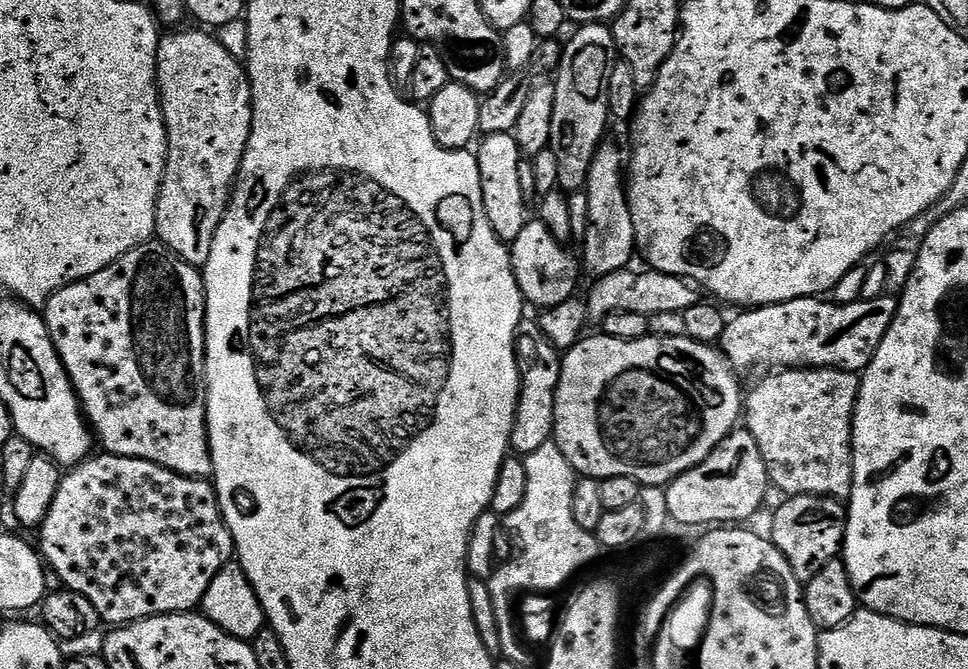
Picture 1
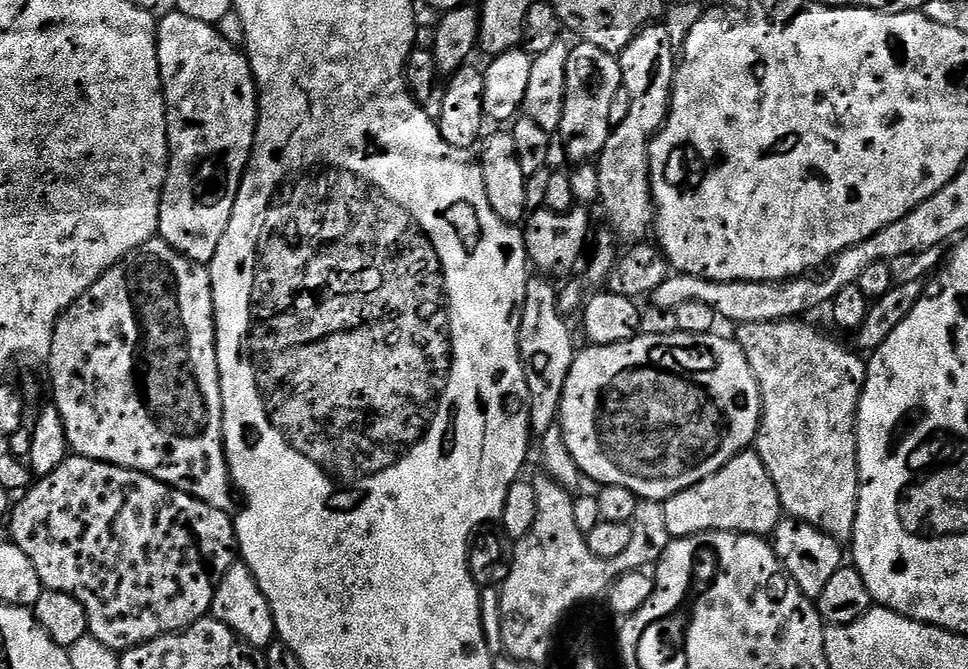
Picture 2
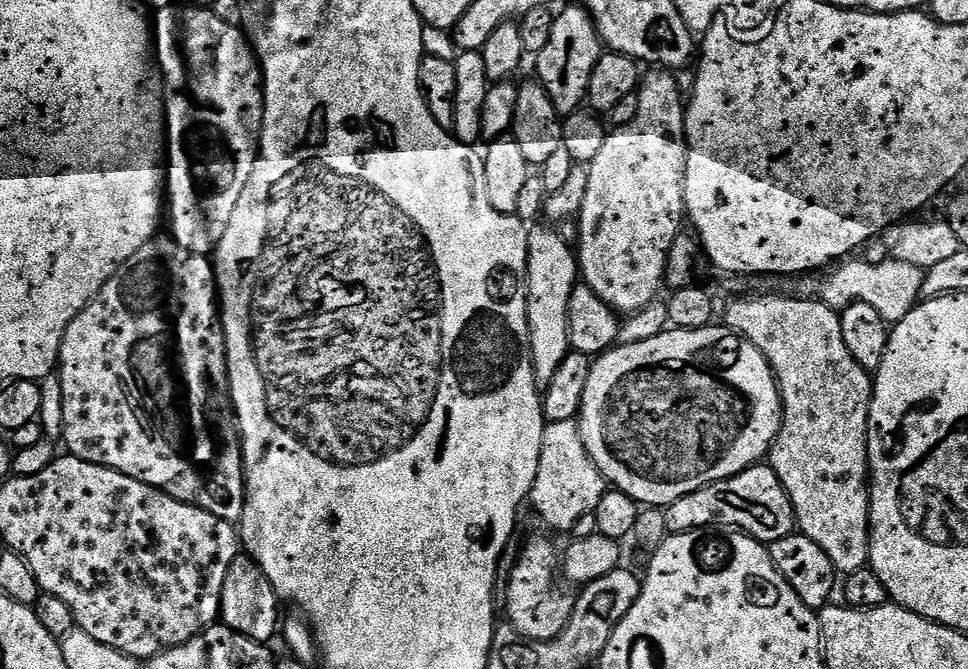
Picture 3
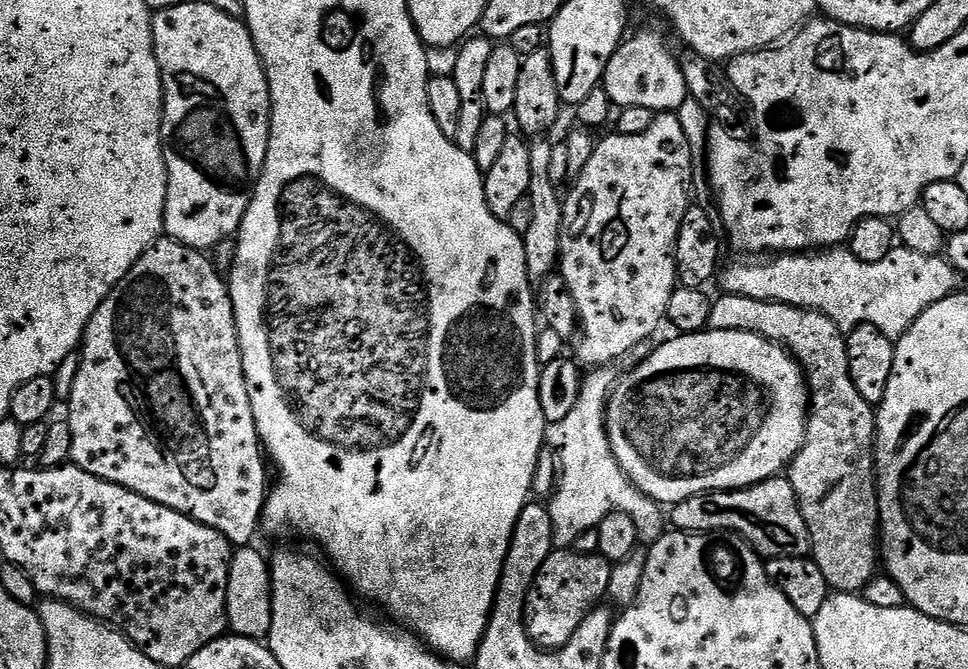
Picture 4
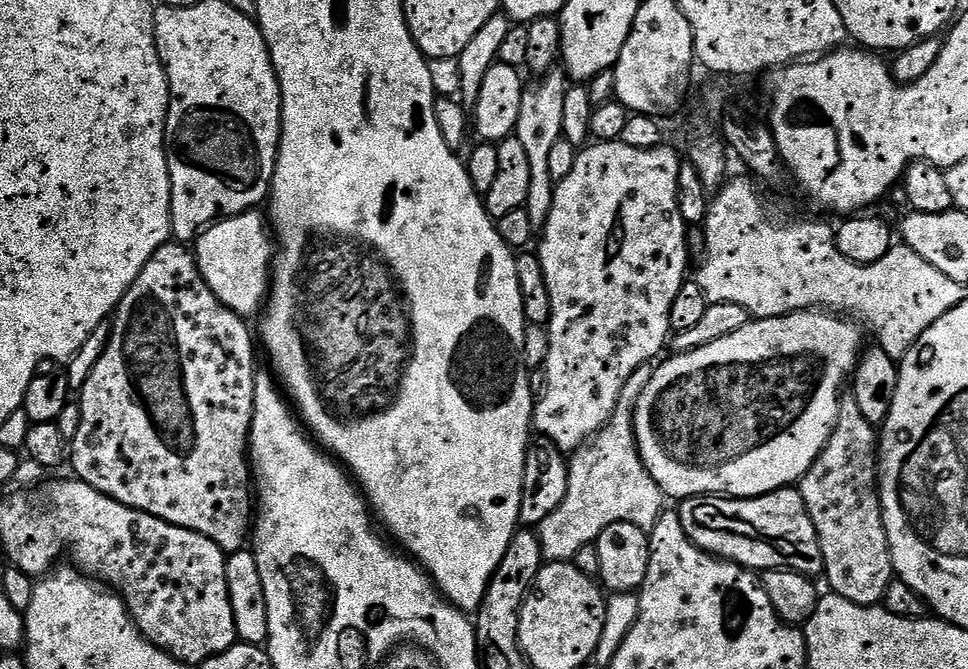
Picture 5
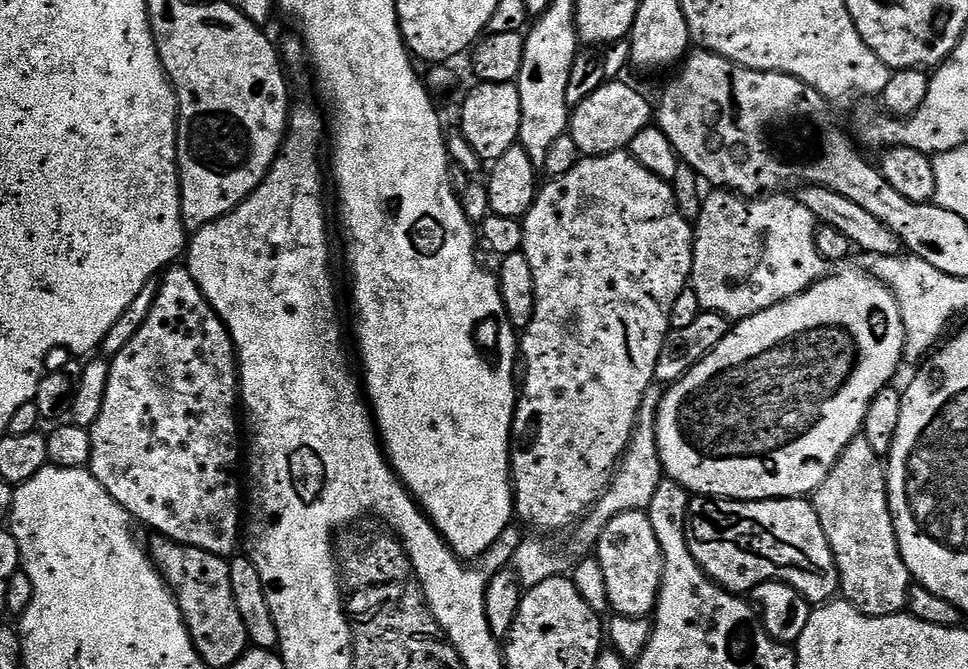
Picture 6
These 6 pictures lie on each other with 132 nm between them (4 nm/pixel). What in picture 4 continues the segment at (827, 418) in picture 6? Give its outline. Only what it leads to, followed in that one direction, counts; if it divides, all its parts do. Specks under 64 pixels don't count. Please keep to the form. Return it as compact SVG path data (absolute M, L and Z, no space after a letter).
M705 330L676 334L673 337L673 340L657 346L654 354L650 354L650 358L643 360L637 368L633 368L631 372L625 372L620 378L620 383L613 388L611 398L608 399L606 430L610 438L610 446L614 450L614 458L618 458L618 466L622 466L629 482L643 496L649 496L657 504L675 506L684 500L689 500L692 496L700 496L703 492L731 492L734 488L749 488L751 484L761 484L764 480L779 477L804 445L804 435L808 425L810 407L808 382L799 362L787 348L753 332Z

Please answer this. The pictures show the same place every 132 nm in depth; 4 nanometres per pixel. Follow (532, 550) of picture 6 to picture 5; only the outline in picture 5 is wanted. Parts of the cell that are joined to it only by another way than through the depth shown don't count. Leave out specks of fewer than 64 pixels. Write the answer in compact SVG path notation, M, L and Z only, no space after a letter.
M646 363L630 374L604 429L583 448L571 453L566 498L562 498L562 506L538 526L537 536L545 561L563 563L575 559L582 546L595 543L602 530L611 524L630 522L643 532L651 533L652 527L660 521L660 513L666 508L666 497L642 462L632 425L636 398L646 388L646 382L650 382L652 370L653 365Z

